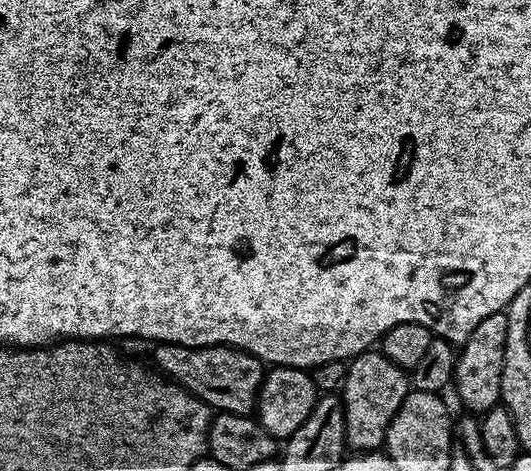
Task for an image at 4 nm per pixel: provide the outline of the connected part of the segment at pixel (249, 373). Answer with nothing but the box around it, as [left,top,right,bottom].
[154,343,265,415]

